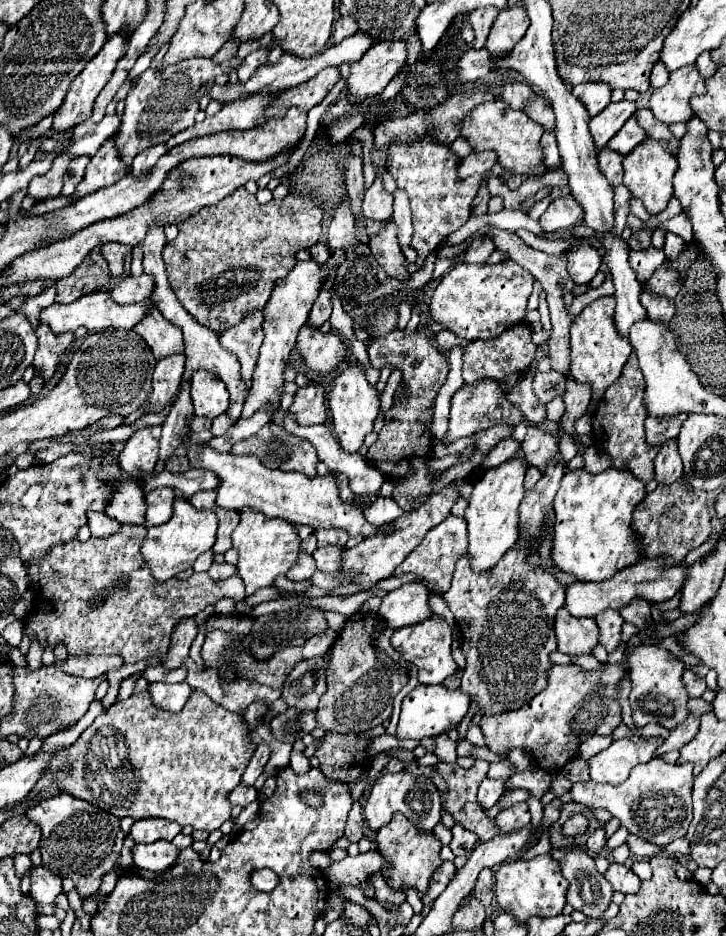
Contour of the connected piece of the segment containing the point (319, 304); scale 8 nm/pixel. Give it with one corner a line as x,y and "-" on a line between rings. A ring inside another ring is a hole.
323,289
323,291
319,293
319,297
317,297
313,309
311,309
311,315
309,315
309,319
307,319
307,325
311,323
311,325
319,327
321,323
329,321
329,317
331,317
331,307
333,307
333,303
331,303
331,291
329,291
329,289

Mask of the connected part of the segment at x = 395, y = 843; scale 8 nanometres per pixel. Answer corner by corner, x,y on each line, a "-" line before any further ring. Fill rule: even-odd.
397,813
397,817
393,817
393,821
389,825
379,829
375,843
377,843
377,851
385,859
379,873
383,875
387,885
397,891
413,887
419,891
419,895
425,895
429,889
429,879
443,863
439,857
439,851
441,851
439,839
435,839
435,835
431,835
431,837
419,835
417,829
413,829
413,825
409,825
409,821
405,821
405,817
401,817
401,813

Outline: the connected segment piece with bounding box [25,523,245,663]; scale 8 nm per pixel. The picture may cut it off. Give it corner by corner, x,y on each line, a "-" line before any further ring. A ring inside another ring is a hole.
125,523
119,527
117,533
109,537
91,537
85,543
75,537
63,545
53,545
49,553
39,561
25,561
31,591
35,593
35,597
39,591
39,595
45,599
43,609
37,609
35,605
33,613
27,615
29,621
25,619
25,633
29,635
29,639
35,637
41,649
63,643
69,655
75,657
121,653
121,657
125,657
125,663
137,663
153,655
165,661
165,653
169,651
169,637
179,619
195,617
201,609
205,609
207,605
215,605
223,597
231,597
235,601
245,599
245,585
239,575
233,575
225,581
213,581
207,573
193,573
187,581
153,581
153,575
149,573
149,567
139,553
145,533
147,529
143,525

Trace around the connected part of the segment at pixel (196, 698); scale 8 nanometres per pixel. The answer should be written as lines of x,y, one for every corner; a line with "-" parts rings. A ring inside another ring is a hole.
193,689
193,697
179,713
155,707
149,691
141,691
125,701
117,701
105,715
97,717
73,745
65,747
65,753
57,753
49,763
49,773
33,787
33,793
41,793
41,789
65,789
65,793
93,803
117,819
163,817
211,833
231,819
227,795
241,783
241,775
255,747
247,725
243,725
243,717
213,703
199,689

